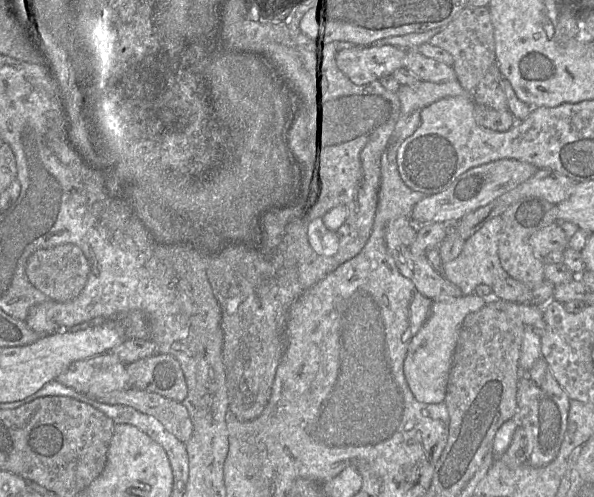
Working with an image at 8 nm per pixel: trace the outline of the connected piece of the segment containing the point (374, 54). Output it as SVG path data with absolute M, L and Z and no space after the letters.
M390 45L347 46L340 51L340 68L354 84L366 85L392 75L397 69L404 68L405 54L405 49Z

